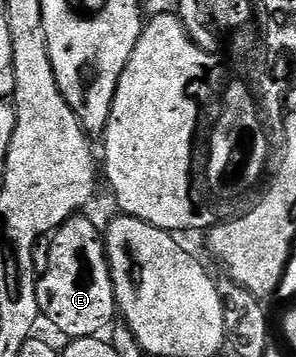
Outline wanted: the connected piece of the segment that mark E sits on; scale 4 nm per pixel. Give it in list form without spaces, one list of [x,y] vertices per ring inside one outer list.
[[[79,213],[67,220],[66,223],[62,223],[58,226],[58,230],[53,232],[52,238],[49,240],[50,252],[46,255],[46,272],[41,272],[38,275],[38,288],[36,289],[36,297],[38,298],[38,310],[46,319],[55,327],[58,331],[63,331],[66,337],[70,339],[89,339],[91,337],[98,337],[103,334],[115,322],[116,319],[116,304],[114,302],[114,282],[110,276],[110,262],[106,259],[106,245],[104,242],[103,232],[98,231],[98,227],[90,219],[85,219],[85,214]]]

